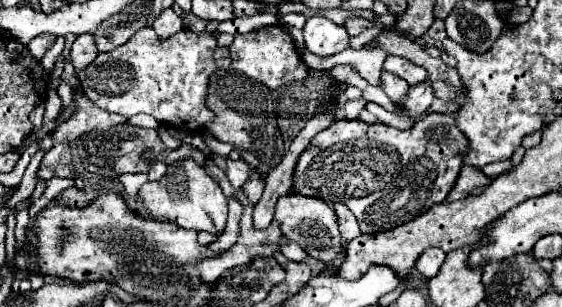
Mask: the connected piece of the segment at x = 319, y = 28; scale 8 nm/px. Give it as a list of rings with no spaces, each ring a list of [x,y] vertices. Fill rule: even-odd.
[[[310,16],[304,26],[306,50],[316,56],[334,56],[348,48],[350,36],[344,26],[336,26],[324,16]]]

